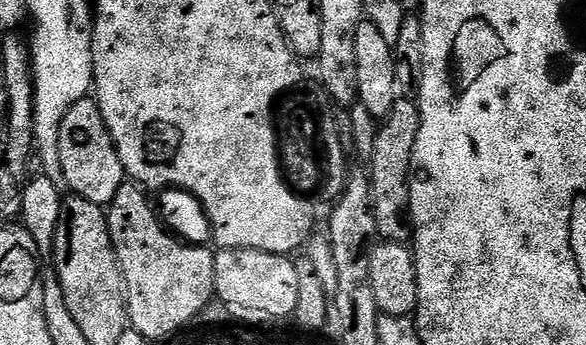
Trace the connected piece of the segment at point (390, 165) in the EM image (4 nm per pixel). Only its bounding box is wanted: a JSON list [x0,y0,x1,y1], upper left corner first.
[369,97,421,244]

